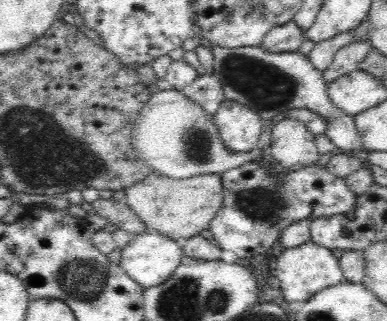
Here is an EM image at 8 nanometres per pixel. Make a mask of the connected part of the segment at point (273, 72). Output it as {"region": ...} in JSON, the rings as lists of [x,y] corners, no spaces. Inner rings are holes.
{"region":[[[213,46],[213,75],[222,83],[225,98],[236,101],[254,111],[265,122],[290,109],[308,109],[324,119],[324,135],[332,141],[336,150],[364,157],[367,154],[360,134],[355,127],[354,116],[336,108],[328,96],[328,85],[323,72],[313,62],[299,53],[268,53],[262,47],[245,46],[224,48]]]}

